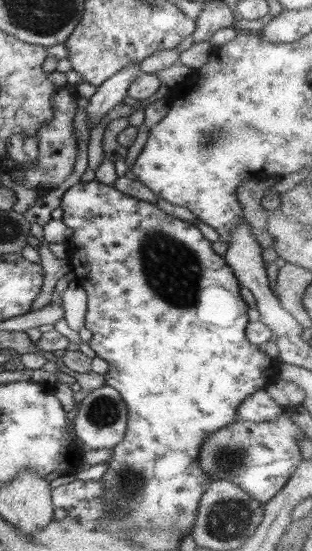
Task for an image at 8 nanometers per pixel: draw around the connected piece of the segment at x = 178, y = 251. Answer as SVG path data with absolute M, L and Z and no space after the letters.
M90 181L90 183L78 183L78 185L74 185L70 187L64 195L62 195L62 201L59 207L63 212L64 216L61 221L64 222L72 231L72 237L68 239L65 243L67 248L67 262L70 270L75 273L76 278L75 281L78 281L80 286L86 290L87 293L87 310L85 313L85 327L92 332L92 338L88 342L88 345L97 353L98 357L105 359L109 363L109 371L105 375L105 382L110 386L116 389L116 391L121 395L121 398L124 400L128 410L128 425L126 426L126 431L124 432L124 439L116 445L116 447L112 448L112 456L107 460L108 468L105 471L104 475L102 475L101 482L103 483L103 501L105 501L105 505L111 509L111 519L120 519L123 523L127 523L128 526L139 525L142 529L159 529L160 531L168 531L169 529L177 529L179 533L183 533L183 535L189 535L191 533L191 529L193 528L198 510L200 509L200 500L204 492L206 491L207 485L211 482L211 477L207 476L207 473L202 469L202 466L199 462L199 453L201 450L201 445L208 435L212 435L212 433L216 433L218 429L224 429L234 423L237 418L238 406L253 393L256 393L259 389L265 388L270 385L276 379L276 366L277 362L274 358L268 356L266 352L261 348L258 348L258 345L254 345L251 341L247 340L245 336L245 329L248 325L248 316L247 309L248 304L244 302L244 299L240 295L240 283L236 280L236 276L234 276L234 272L224 261L224 258L219 254L216 254L214 250L212 250L212 242L208 241L202 234L200 229L198 229L193 222L185 221L182 219L176 219L176 217L172 217L172 215L168 215L168 213L164 213L161 211L155 204L149 203L148 201L141 201L135 199L134 197L129 197L127 194L121 193L119 189L116 189L114 186L104 185L99 183L98 181Z

